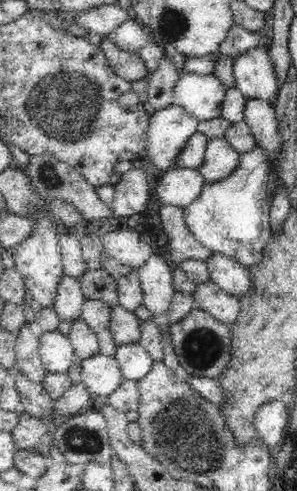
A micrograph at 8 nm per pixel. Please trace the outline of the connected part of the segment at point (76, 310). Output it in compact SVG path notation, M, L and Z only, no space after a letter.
M64 273L57 286L54 309L60 320L73 322L80 317L81 306L86 300L79 279Z

